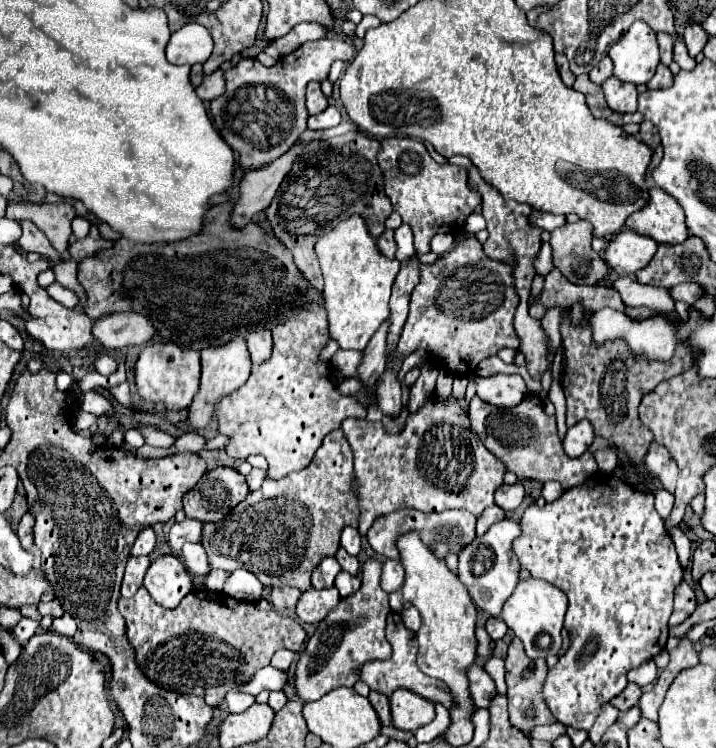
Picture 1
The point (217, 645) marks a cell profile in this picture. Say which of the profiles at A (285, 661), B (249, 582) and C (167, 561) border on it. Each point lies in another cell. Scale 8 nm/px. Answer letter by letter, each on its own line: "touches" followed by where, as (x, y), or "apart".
A: touches (282, 648)
B: touches (227, 594)
C: touches (163, 605)

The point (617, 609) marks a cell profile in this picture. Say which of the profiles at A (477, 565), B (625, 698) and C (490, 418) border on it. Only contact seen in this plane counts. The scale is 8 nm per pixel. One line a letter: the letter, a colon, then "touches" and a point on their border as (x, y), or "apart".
A: touches (512, 548)
B: touches (619, 693)
C: touches (583, 483)

